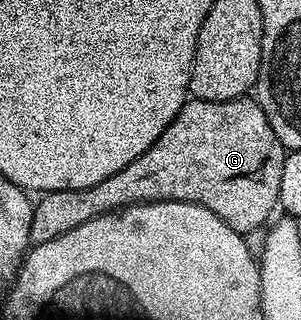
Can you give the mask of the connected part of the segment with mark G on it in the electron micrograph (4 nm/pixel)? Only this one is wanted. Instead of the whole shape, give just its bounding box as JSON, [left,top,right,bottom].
[30,96,285,246]

